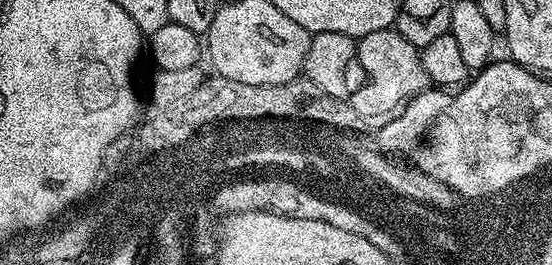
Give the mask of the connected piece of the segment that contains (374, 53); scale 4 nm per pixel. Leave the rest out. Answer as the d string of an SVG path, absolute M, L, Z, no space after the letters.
M391 28L380 32L368 32L368 36L357 39L357 44L360 64L366 73L366 80L348 101L352 108L356 108L356 112L360 112L360 116L386 118L393 115L399 108L404 107L411 98L427 89L428 79L424 72L419 47L413 46L408 40L404 40L404 36L400 36L397 29Z

